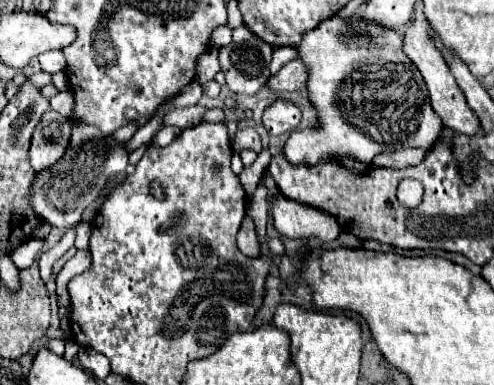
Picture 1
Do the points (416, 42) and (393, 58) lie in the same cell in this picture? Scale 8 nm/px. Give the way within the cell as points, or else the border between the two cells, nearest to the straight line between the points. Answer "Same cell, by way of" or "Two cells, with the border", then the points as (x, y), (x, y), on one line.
Two cells, with the border (402, 34), (403, 52), (420, 71), (428, 88), (432, 107), (443, 121)

